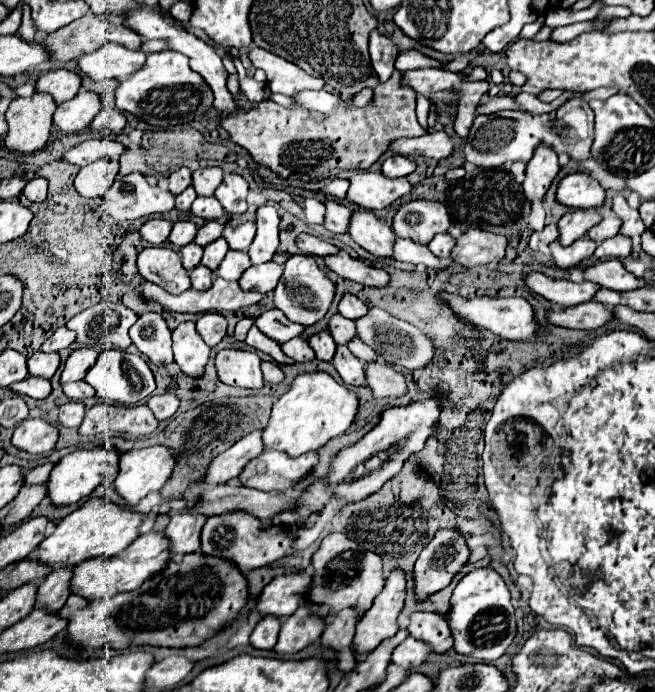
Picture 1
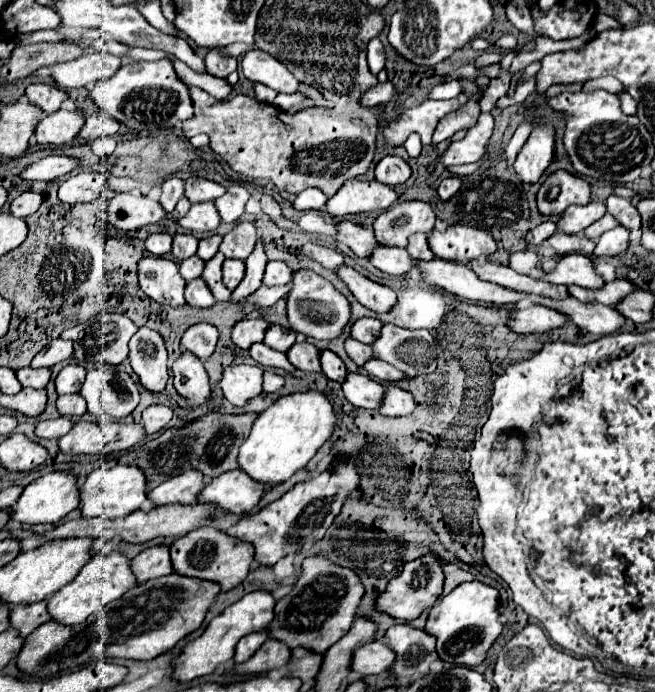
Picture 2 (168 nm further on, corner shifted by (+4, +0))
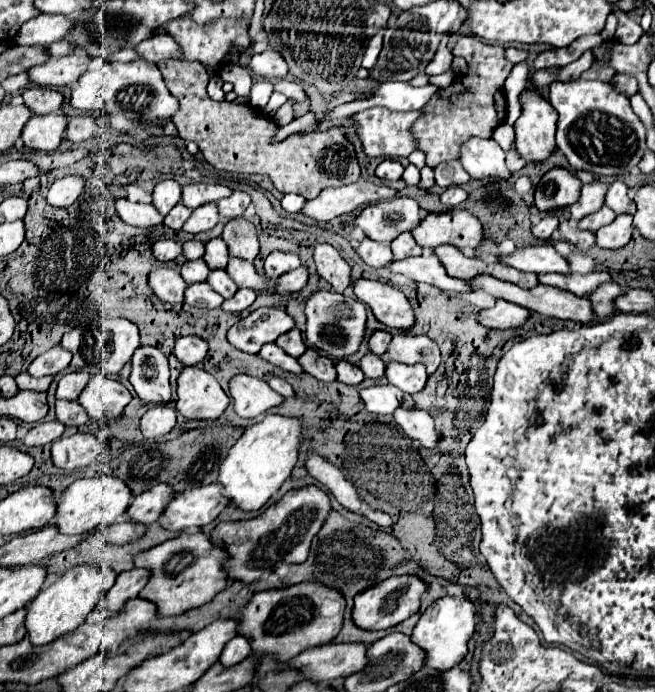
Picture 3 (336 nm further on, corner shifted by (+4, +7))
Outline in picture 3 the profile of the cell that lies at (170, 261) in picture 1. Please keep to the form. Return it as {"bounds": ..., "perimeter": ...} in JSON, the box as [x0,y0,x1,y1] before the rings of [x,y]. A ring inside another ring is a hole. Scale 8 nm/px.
{"bounds":[148,265,188,303],"perimeter":[[[160,265],[148,277],[152,291],[166,303],[180,303],[184,301],[184,289],[188,287],[180,273],[174,267]]]}

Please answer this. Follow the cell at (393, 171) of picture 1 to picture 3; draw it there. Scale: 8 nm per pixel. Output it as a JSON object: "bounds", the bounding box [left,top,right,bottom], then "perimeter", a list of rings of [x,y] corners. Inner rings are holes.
{"bounds":[376,159,404,181],"perimeter":[[[386,159],[386,161],[382,161],[382,163],[376,167],[376,177],[378,177],[378,179],[396,181],[396,179],[400,179],[400,177],[402,177],[402,173],[404,173],[402,163],[392,161],[392,159]]]}

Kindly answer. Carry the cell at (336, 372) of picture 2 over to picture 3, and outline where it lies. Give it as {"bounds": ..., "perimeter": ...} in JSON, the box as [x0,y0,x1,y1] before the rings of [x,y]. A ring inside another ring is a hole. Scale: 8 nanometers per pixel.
{"bounds":[336,361,364,385],"perimeter":[[[338,361],[336,371],[338,371],[338,381],[342,381],[346,385],[358,385],[364,381],[362,369],[358,365],[348,363],[348,361]]]}

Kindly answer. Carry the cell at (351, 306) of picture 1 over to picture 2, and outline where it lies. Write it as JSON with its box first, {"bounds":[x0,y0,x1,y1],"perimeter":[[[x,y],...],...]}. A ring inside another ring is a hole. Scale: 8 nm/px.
{"bounds":[350,318,382,344],"perimeter":[[[358,318],[352,328],[350,328],[350,334],[352,338],[360,340],[360,342],[366,342],[366,344],[372,344],[374,338],[378,336],[382,328],[382,322],[376,320],[376,318]]]}

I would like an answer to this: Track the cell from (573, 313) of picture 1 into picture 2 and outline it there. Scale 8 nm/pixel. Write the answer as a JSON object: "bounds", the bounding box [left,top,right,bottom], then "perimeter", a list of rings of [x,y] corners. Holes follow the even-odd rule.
{"bounds":[508,304,570,334],"perimeter":[[[536,304],[526,310],[516,310],[508,324],[514,332],[528,334],[528,332],[550,332],[550,330],[566,326],[568,322],[570,322],[568,316],[564,316],[562,312]]]}

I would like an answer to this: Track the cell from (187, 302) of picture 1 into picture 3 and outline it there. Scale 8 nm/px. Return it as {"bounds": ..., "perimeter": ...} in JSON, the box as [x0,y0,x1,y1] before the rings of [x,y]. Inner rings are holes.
{"bounds":[278,267,308,293],"perimeter":[[[298,267],[278,279],[278,291],[280,293],[294,293],[294,291],[304,289],[306,283],[308,283],[308,269]]]}

